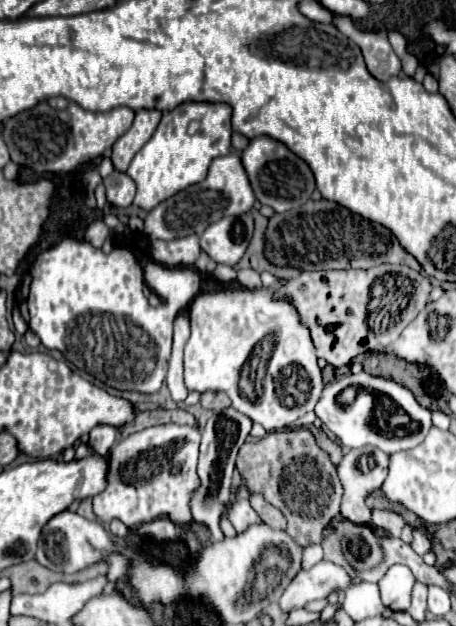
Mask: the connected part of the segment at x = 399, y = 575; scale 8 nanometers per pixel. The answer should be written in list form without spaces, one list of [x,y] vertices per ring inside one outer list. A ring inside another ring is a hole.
[[[392,565],[378,581],[382,603],[390,609],[408,609],[414,581],[416,579],[406,565]]]

